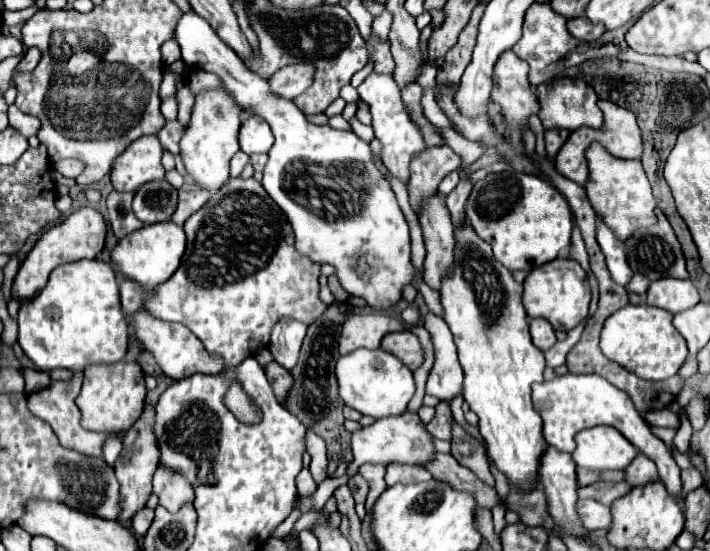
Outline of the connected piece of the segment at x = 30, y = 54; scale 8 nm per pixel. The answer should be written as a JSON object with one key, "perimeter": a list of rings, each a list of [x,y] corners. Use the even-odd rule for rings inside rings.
{"perimeter":[[[29,48],[27,52],[25,52],[25,56],[23,56],[23,60],[19,62],[19,70],[21,72],[29,72],[29,70],[33,70],[37,64],[39,64],[39,60],[41,60],[41,54],[39,54],[39,48]]]}

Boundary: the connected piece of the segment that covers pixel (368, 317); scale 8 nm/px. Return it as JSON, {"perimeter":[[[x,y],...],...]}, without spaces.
{"perimeter":[[[357,314],[349,316],[343,324],[343,332],[339,336],[339,352],[347,354],[357,348],[377,350],[381,338],[389,332],[403,330],[403,324],[395,318],[387,318],[383,314]]]}

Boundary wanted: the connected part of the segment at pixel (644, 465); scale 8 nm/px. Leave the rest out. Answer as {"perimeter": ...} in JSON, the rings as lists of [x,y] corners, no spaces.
{"perimeter":[[[637,454],[637,458],[625,470],[625,480],[633,486],[643,486],[643,484],[657,482],[659,474],[657,474],[657,468],[655,468],[651,458]]]}

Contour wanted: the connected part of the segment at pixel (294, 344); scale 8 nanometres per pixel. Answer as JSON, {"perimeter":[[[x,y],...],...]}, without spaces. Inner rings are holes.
{"perimeter":[[[283,318],[275,324],[269,340],[269,350],[273,358],[287,370],[291,370],[297,364],[299,358],[299,348],[305,338],[307,324]]]}

